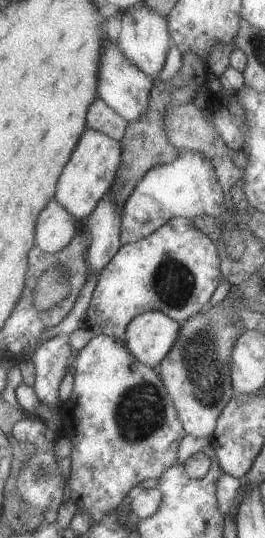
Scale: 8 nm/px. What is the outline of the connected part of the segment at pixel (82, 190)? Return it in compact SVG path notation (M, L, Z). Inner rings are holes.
M89 128L63 171L54 199L57 199L78 222L88 218L116 183L122 157L121 141Z

